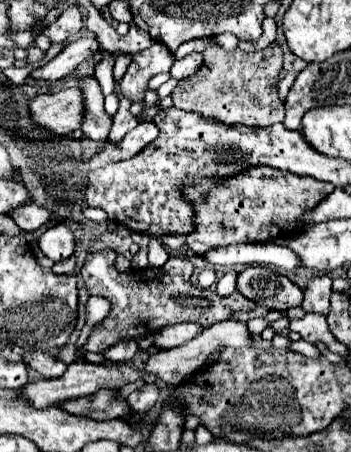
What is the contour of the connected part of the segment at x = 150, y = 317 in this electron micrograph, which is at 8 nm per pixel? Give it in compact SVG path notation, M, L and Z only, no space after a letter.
M105 248L87 256L81 276L87 284L87 290L93 296L103 296L111 300L111 312L105 316L101 324L97 324L91 330L91 336L85 344L87 352L105 352L111 344L119 340L135 340L143 336L151 336L151 332L157 332L165 326L173 326L179 322L199 322L205 328L209 328L215 322L221 320L241 320L247 322L249 318L265 318L271 308L259 306L251 300L247 300L241 292L233 292L229 298L221 298L213 288L199 288L191 284L193 264L187 258L169 258L165 266L161 268L147 268L147 270L131 270L127 274L119 274L113 268L117 252Z

